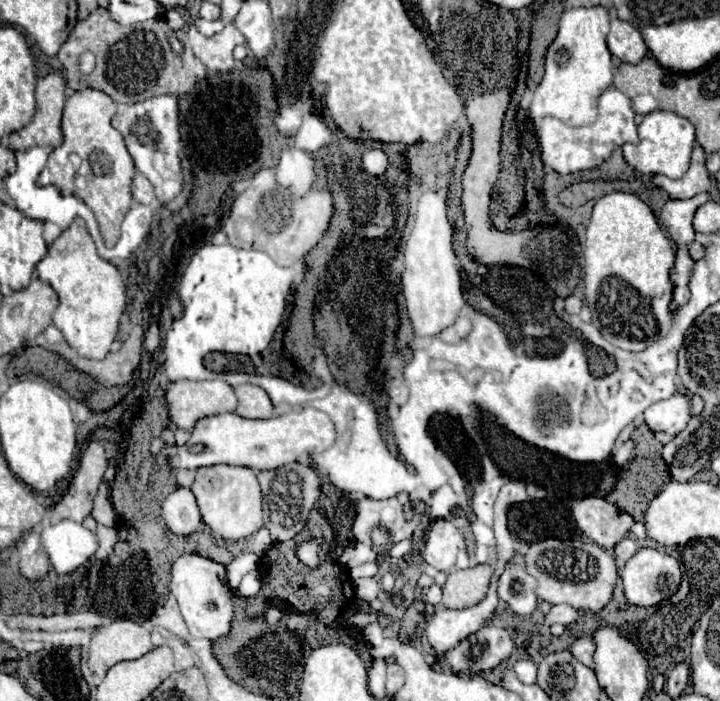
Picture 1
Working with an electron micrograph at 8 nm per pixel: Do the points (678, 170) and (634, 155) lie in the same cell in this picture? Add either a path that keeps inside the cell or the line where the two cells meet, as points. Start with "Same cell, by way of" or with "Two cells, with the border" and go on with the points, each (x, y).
Same cell, by way of (664, 157)

